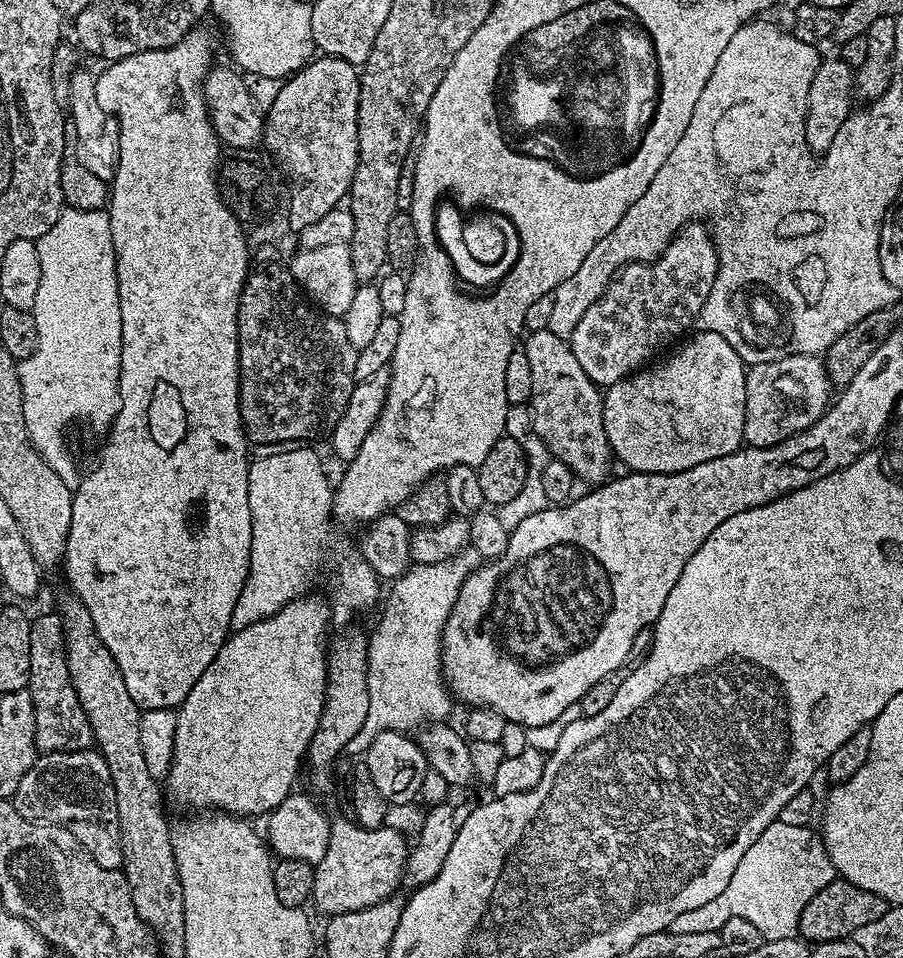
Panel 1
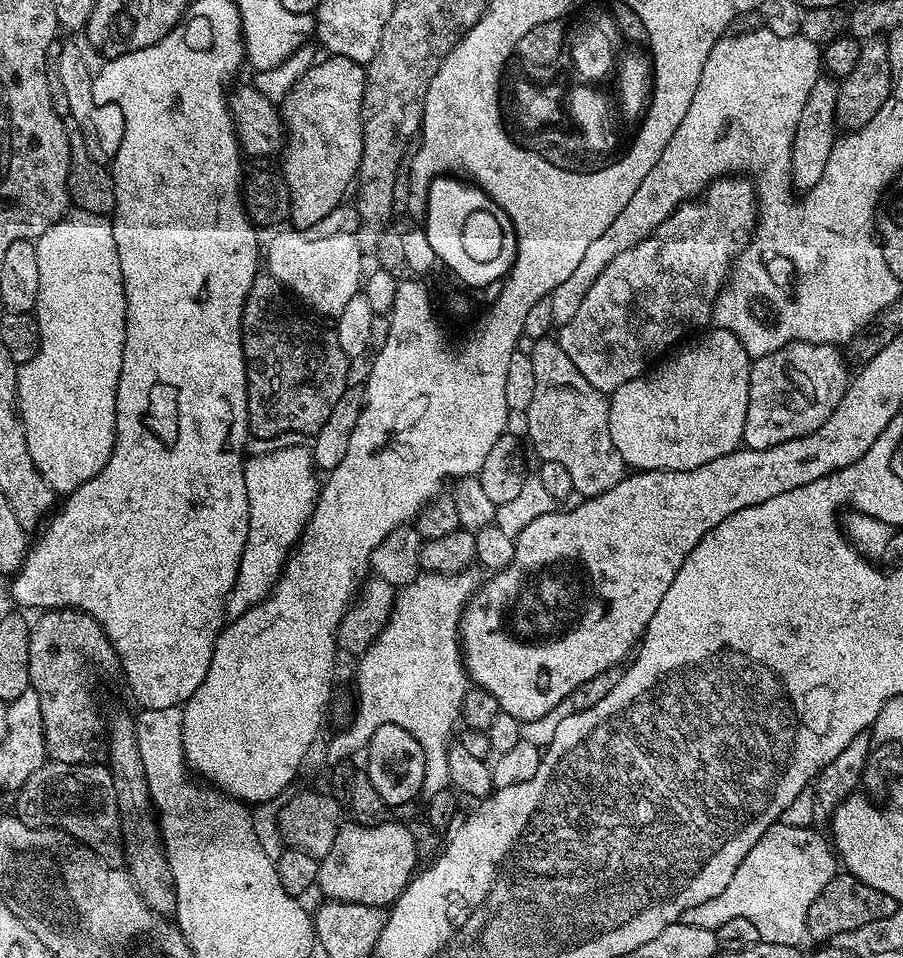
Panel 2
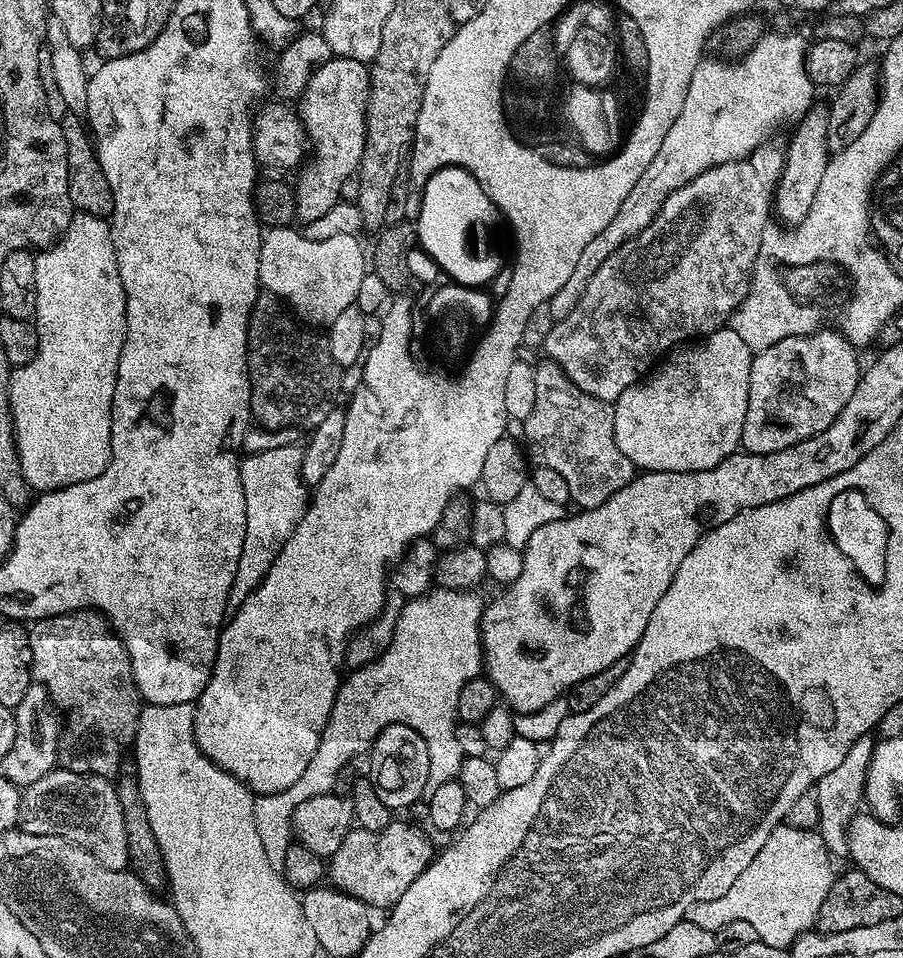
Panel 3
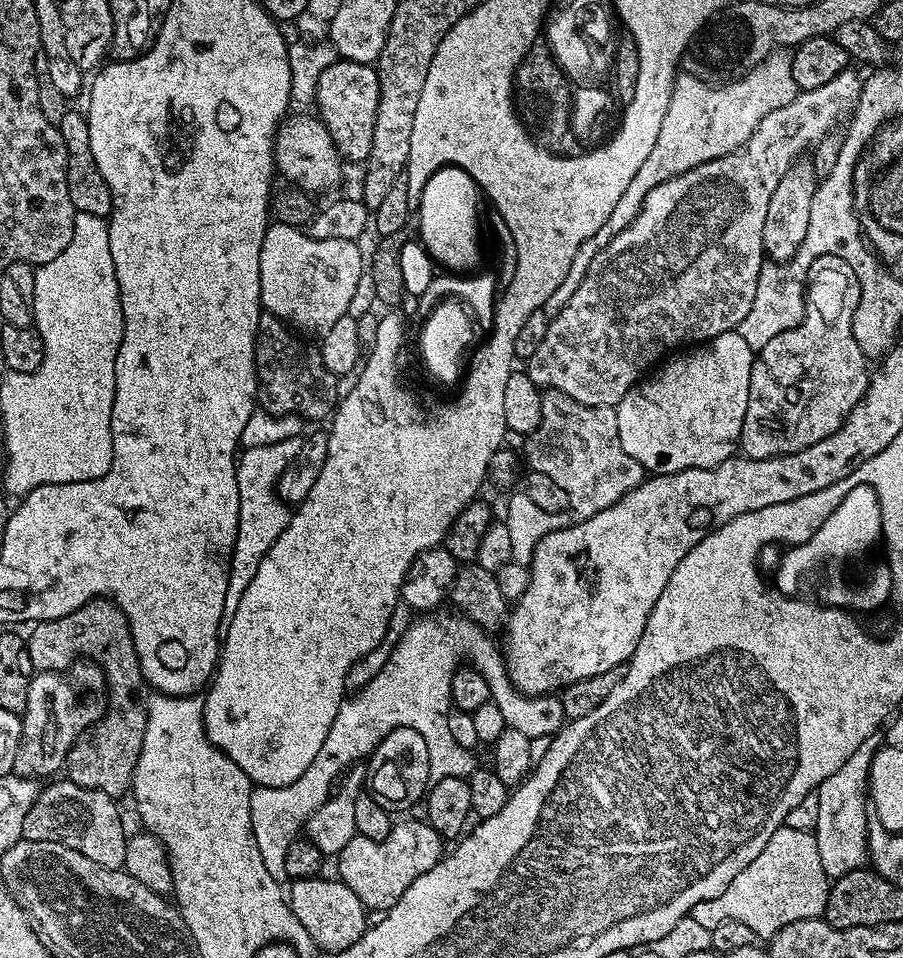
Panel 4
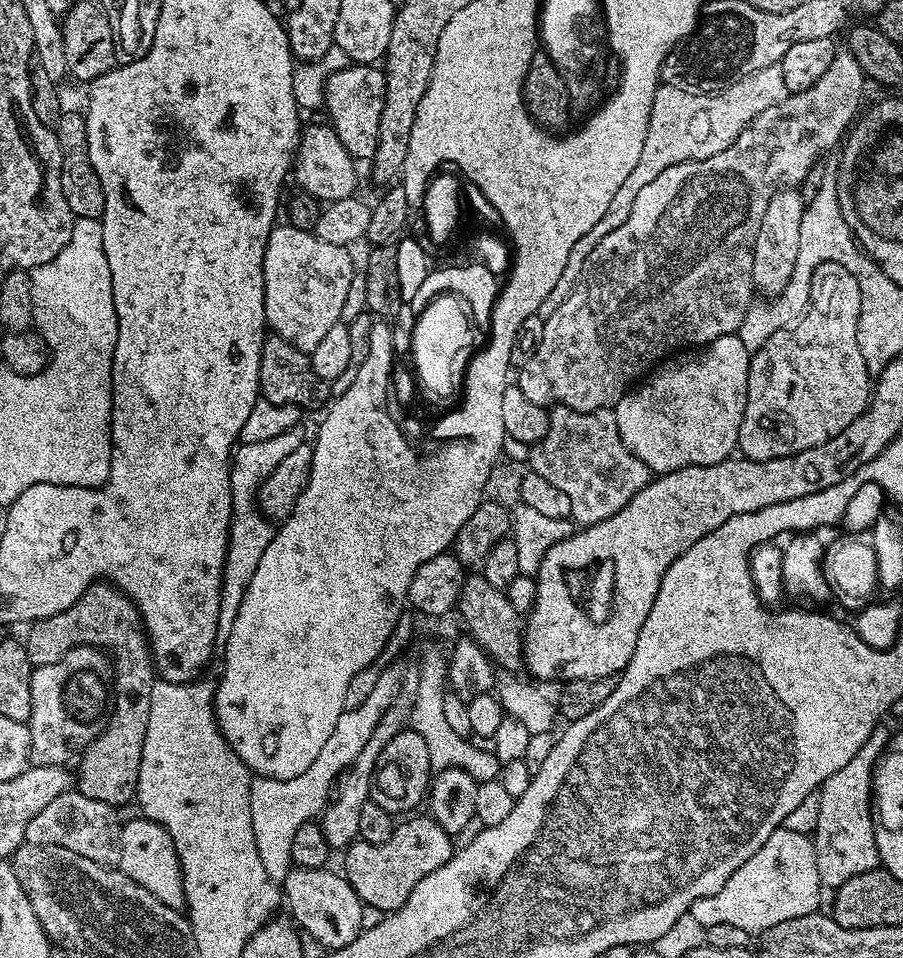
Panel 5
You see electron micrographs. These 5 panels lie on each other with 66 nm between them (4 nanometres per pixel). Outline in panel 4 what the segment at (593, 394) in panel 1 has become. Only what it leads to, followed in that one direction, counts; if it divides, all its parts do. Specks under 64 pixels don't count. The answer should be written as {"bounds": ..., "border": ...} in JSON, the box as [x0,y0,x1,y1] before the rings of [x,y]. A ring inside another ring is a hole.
{"bounds":[523,388,646,517],"border":[[[549,388],[542,395],[542,422],[538,422],[536,431],[523,441],[523,459],[528,459],[528,468],[538,474],[546,474],[561,490],[566,490],[569,509],[577,517],[593,516],[618,502],[630,490],[646,478],[644,467],[626,450],[622,450],[622,438],[618,438],[618,418],[615,407],[599,408],[574,402],[565,392]]]}

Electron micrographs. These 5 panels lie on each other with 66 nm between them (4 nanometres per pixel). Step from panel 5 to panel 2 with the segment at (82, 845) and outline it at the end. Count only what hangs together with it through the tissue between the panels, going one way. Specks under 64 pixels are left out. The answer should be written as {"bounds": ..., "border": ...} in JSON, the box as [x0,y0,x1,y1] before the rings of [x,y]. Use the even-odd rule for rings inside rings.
{"bounds":[14,762,124,868],"border":[[[45,762],[15,793],[14,815],[31,828],[56,828],[89,848],[101,864],[118,868],[124,862],[124,843],[114,798],[114,782],[104,764]]]}

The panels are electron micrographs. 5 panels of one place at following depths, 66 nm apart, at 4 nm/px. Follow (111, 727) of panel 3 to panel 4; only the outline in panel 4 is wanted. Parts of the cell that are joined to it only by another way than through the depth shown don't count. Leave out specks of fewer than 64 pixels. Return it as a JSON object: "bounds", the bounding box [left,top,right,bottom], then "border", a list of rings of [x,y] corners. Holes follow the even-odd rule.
{"bounds":[27,598,150,798],"border":[[[103,598],[86,602],[74,614],[66,614],[62,618],[41,620],[31,625],[32,633],[27,633],[30,662],[36,672],[63,672],[73,664],[87,658],[104,669],[104,677],[108,683],[108,709],[97,724],[93,724],[87,732],[82,733],[68,751],[66,765],[67,779],[78,786],[90,790],[102,790],[102,794],[110,794],[113,798],[127,793],[132,787],[134,770],[138,766],[138,754],[142,754],[142,738],[146,738],[146,722],[148,721],[148,701],[150,685],[142,674],[142,666],[138,662],[138,650],[134,650],[134,638],[130,634],[130,626],[126,614],[110,600]]]}

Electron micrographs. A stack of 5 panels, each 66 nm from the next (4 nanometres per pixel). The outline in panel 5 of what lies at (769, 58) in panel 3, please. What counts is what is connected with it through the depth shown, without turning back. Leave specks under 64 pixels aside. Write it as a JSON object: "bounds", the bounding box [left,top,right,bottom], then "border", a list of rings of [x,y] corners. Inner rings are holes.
{"bounds":[539,64,786,316],"border":[[[771,64],[758,72],[760,76],[750,74],[741,78],[744,84],[740,81],[734,82],[728,88],[711,94],[689,90],[672,82],[661,83],[654,94],[648,119],[648,133],[646,142],[642,142],[642,154],[638,154],[638,166],[630,170],[626,182],[622,182],[618,194],[614,194],[614,199],[606,206],[602,218],[598,218],[598,222],[594,222],[594,226],[590,226],[590,230],[586,230],[586,234],[582,234],[582,238],[574,242],[570,250],[570,258],[566,258],[566,270],[562,270],[562,278],[558,278],[546,302],[542,302],[539,315],[549,316],[554,314],[554,310],[558,310],[558,306],[562,306],[562,302],[576,285],[590,250],[594,250],[594,246],[598,246],[598,242],[602,242],[602,238],[606,238],[610,230],[622,226],[622,222],[630,218],[630,206],[634,206],[634,198],[638,198],[638,190],[642,190],[642,186],[654,182],[654,178],[658,178],[662,170],[670,170],[670,166],[678,166],[687,160],[710,158],[710,154],[718,154],[726,150],[726,146],[734,143],[738,134],[742,134],[742,130],[746,130],[746,126],[754,122],[754,118],[758,118],[762,110],[770,106],[778,106],[778,102],[784,100],[786,93],[780,65]]]}

